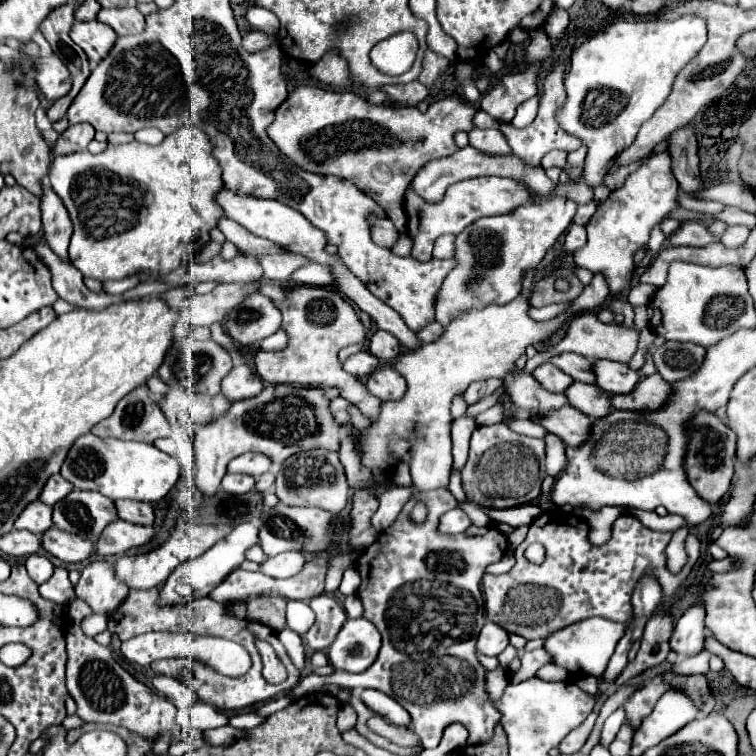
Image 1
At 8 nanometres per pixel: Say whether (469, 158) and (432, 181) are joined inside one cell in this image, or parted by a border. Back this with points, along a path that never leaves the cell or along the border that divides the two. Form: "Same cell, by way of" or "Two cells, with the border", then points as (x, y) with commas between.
Same cell, by way of (432, 176)

